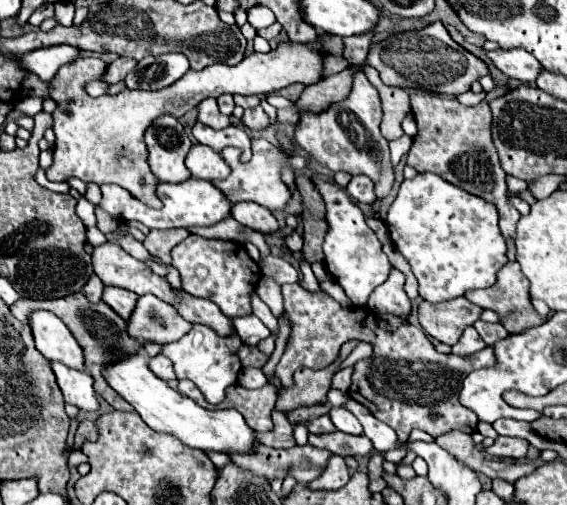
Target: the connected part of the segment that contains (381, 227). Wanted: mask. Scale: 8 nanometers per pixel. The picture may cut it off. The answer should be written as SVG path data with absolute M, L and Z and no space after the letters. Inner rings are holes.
M370 217L366 219L366 223L376 233L378 239L382 244L390 242L388 229L384 221Z

